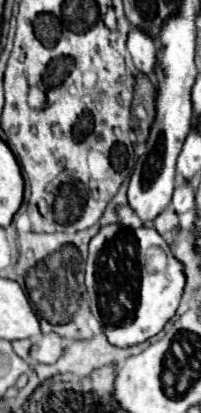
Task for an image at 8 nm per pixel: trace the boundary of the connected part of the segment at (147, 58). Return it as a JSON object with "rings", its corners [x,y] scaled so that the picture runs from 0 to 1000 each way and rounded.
{"rings":[[[667,68],[647,82],[637,82],[637,126],[657,136],[657,150],[677,160],[687,174],[706,179],[756,179],[766,174],[766,150],[776,150],[776,121],[766,121],[766,102],[756,92]]]}

